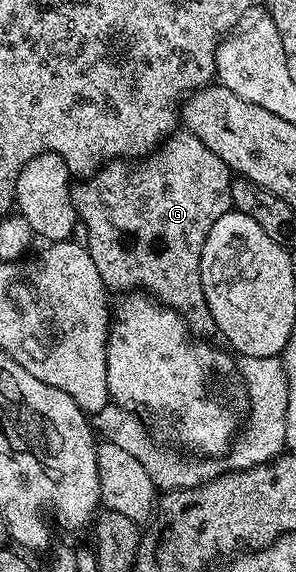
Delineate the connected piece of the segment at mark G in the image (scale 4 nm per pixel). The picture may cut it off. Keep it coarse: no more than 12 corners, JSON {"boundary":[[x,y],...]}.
{"boundary":[[193,133],[72,185],[105,289],[216,333],[202,247],[232,170]]}

